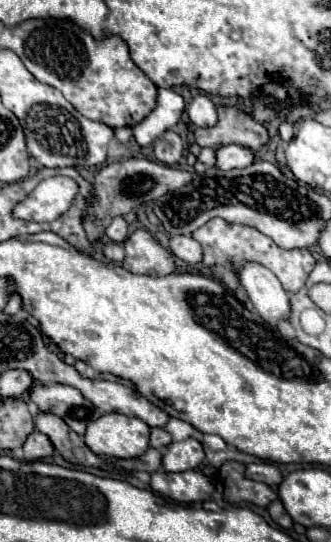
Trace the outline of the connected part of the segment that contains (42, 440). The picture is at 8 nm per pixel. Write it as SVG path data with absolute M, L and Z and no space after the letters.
M33 431L25 445L23 445L23 455L27 461L37 461L37 459L45 459L45 457L51 457L55 453L51 441L47 435L39 433L39 431Z

